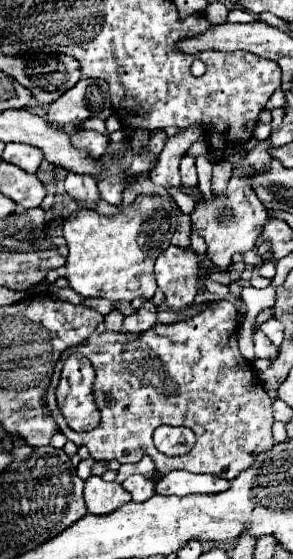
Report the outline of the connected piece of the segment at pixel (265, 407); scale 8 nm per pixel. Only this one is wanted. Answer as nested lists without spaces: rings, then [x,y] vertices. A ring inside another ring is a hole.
[[[216,301],[188,321],[168,325],[156,323],[146,333],[142,333],[142,337],[132,333],[110,333],[110,331],[104,331],[102,335],[92,333],[92,337],[88,337],[84,345],[66,351],[86,355],[96,371],[92,395],[100,407],[100,425],[96,429],[78,433],[68,427],[64,417],[60,417],[56,419],[60,431],[76,445],[88,447],[90,455],[96,461],[116,459],[120,463],[138,463],[144,455],[148,455],[152,457],[158,475],[164,475],[174,469],[186,469],[190,473],[218,475],[228,481],[236,479],[244,469],[248,469],[248,465],[252,465],[252,461],[260,453],[274,447],[272,399],[262,389],[262,385],[258,385],[252,363],[240,355],[236,331],[238,331],[236,307],[230,301]],[[104,393],[110,393],[114,405],[104,403],[102,399]],[[158,425],[184,425],[192,429],[196,435],[196,445],[186,455],[166,457],[152,443],[152,433]]]

